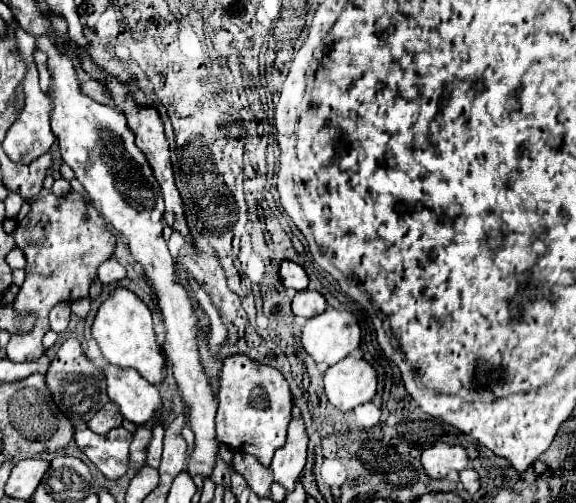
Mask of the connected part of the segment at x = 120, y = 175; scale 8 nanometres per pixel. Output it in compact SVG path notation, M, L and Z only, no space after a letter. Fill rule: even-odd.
M51 35L37 37L37 51L47 55L47 69L53 83L53 115L51 129L59 141L63 161L75 171L75 177L85 187L89 199L101 209L101 215L113 229L129 239L129 249L137 263L143 267L145 277L151 281L165 321L163 351L173 363L173 375L179 385L181 399L191 407L189 423L195 433L195 451L187 465L187 471L195 477L209 477L215 465L219 441L215 439L215 409L217 399L209 387L199 365L197 353L197 319L193 305L183 285L175 281L175 261L167 251L163 231L163 193L153 175L153 169L135 145L135 135L127 125L125 115L119 115L115 107L101 105L89 95L83 95L81 81L73 63L73 47L59 47Z

